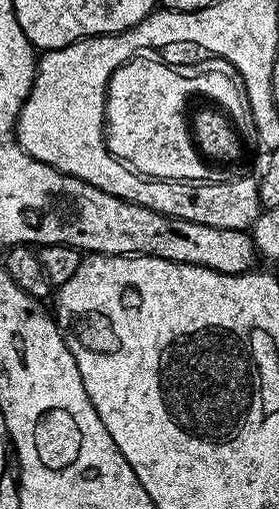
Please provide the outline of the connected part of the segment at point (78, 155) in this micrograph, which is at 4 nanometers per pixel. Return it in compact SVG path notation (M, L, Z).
M79 41L62 49L51 49L40 54L33 86L17 117L17 142L22 151L75 179L83 179L83 183L91 183L91 187L99 187L99 191L107 191L107 195L115 195L119 199L139 203L143 207L151 207L151 211L159 211L168 217L207 223L220 229L248 230L249 224L256 219L257 212L262 212L263 209L256 180L241 179L236 187L230 189L189 189L189 185L161 185L161 181L141 181L138 177L132 177L131 174L125 173L125 169L121 169L121 165L117 165L117 161L113 161L113 157L105 154L105 149L101 149L101 109L97 109L97 73L103 69L105 57L81 57Z

